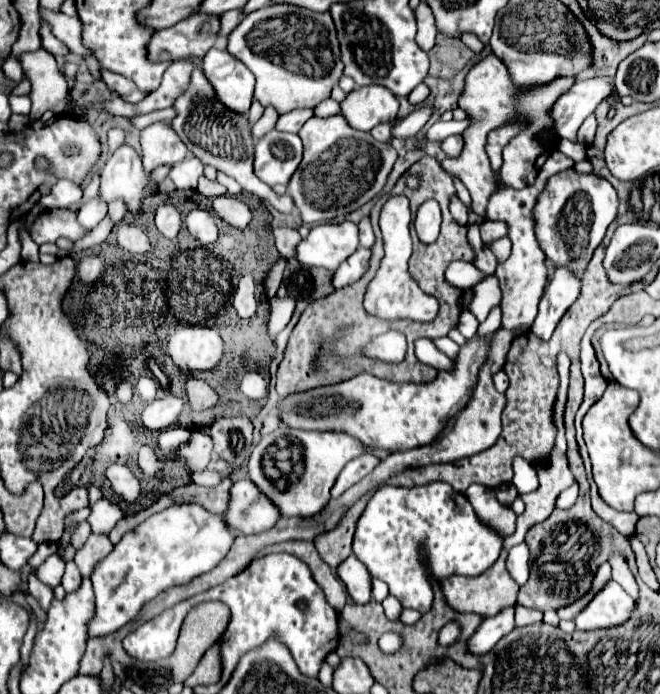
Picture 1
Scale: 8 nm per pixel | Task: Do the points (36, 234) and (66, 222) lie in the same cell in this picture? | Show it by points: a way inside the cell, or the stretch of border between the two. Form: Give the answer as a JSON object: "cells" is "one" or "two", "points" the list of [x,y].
{"cells":"one","points":[[50,228]]}

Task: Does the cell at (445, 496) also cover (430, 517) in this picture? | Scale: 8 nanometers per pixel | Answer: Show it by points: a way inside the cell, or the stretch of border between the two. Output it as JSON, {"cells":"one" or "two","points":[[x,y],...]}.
{"cells":"one","points":[[432,505]]}

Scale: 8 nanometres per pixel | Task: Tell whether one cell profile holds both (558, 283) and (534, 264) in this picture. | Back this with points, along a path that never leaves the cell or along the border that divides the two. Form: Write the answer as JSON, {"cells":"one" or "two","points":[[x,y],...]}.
{"cells":"two","points":[[529,330],[537,317],[538,305],[553,268]]}

